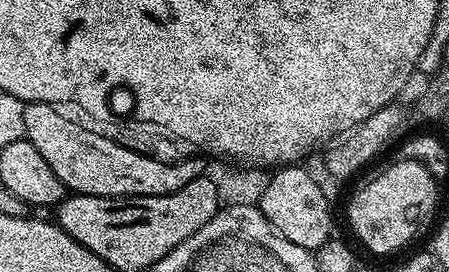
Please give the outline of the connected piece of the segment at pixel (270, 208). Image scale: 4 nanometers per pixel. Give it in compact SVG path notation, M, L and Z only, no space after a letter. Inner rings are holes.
M286 164L271 174L268 188L264 188L264 196L257 207L278 233L292 240L292 244L300 244L300 248L313 252L332 236L330 202L326 194L327 191L314 181L306 168Z

